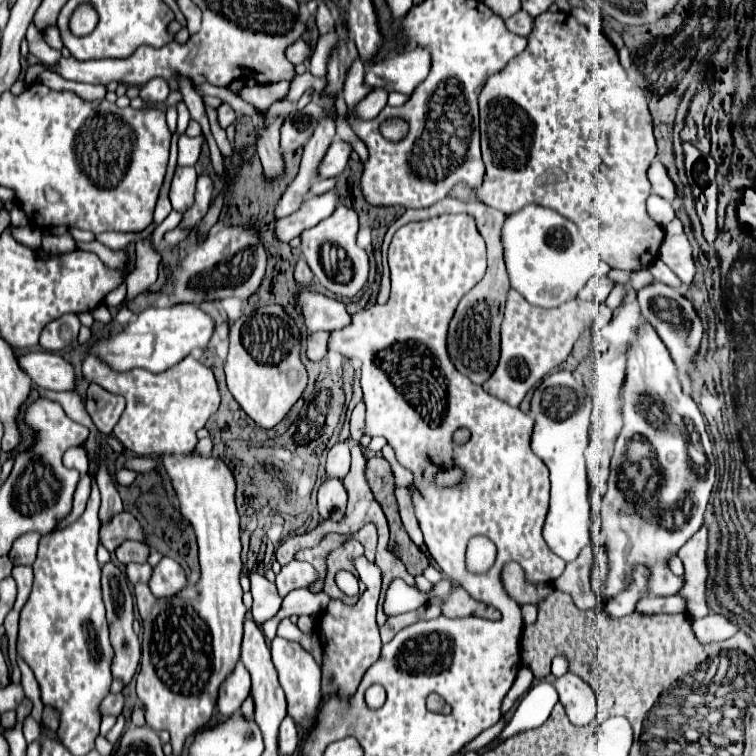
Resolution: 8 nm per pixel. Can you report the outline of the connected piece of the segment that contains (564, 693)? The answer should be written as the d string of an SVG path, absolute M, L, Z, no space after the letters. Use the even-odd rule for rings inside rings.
M565 673L563 677L557 677L553 685L555 685L557 693L559 693L559 703L565 707L565 713L567 713L567 717L569 717L569 721L573 725L589 725L595 719L595 711L597 711L595 693L583 679L579 679L573 673Z

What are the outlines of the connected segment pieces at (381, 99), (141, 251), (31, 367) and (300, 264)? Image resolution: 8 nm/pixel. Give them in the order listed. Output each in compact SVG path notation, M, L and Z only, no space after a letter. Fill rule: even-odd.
M373 89L359 105L357 105L357 117L361 119L373 119L377 113L387 105L387 91L385 89Z
M149 239L137 241L135 253L135 269L129 273L131 277L127 277L127 301L137 297L157 281L157 267L161 261L161 255L153 251Z
M27 351L17 359L23 373L31 377L37 387L51 391L73 391L75 373L73 365L63 357L49 351Z
M301 257L301 259L297 261L297 265L295 265L295 281L301 283L301 285L309 285L309 283L313 281L313 273L311 273L311 269L309 269L309 265L305 263L303 257Z

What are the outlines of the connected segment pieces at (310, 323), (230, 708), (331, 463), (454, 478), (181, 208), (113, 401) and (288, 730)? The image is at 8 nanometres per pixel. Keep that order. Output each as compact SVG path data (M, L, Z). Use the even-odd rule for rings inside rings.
M297 291L293 299L295 307L303 315L303 323L309 333L343 329L343 325L347 325L349 321L345 303L341 303L339 299L327 297L317 291Z
M239 661L219 689L219 699L217 699L219 713L229 717L231 713L237 713L241 707L241 713L245 717L251 717L253 715L253 697L247 697L249 693L251 693L251 679L249 679L245 665Z
M337 443L329 449L327 455L327 463L325 463L325 473L327 479L343 479L349 471L349 463L351 463L351 453L349 453L349 445L347 443Z
M451 469L451 471L445 471L445 473L439 473L437 475L437 485L453 485L461 479L461 471L459 469Z
M177 165L173 181L171 181L169 199L171 199L173 209L177 209L179 213L185 213L193 205L195 181L197 181L197 173L195 173L193 167L181 167L181 165Z
M91 383L87 389L87 413L91 415L95 427L103 435L111 435L113 427L119 421L119 407L125 407L123 397L105 391L103 387Z
M287 715L281 723L281 731L279 731L279 753L293 753L297 749L299 743L299 735L297 735L297 725L295 721Z

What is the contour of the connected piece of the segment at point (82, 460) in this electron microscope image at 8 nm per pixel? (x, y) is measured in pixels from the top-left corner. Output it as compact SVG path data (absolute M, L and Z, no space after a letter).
M71 447L63 455L63 465L77 469L81 475L87 473L87 453L83 447Z

